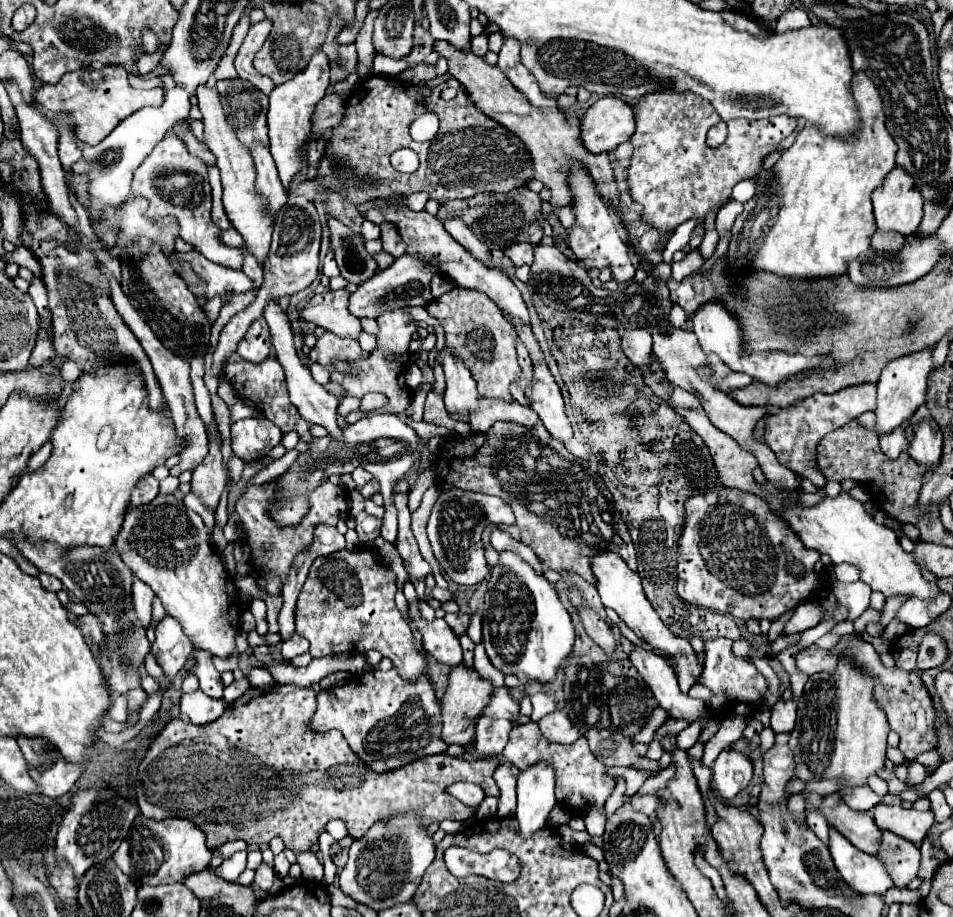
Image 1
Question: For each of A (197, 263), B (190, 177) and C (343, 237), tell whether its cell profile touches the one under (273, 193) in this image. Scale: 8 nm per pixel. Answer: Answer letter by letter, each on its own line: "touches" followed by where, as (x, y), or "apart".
A: apart
B: apart
C: apart

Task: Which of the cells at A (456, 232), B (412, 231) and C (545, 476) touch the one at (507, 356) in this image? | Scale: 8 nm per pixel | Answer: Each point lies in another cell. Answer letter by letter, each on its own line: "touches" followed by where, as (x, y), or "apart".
A: apart
B: touches (484, 294)
C: apart

